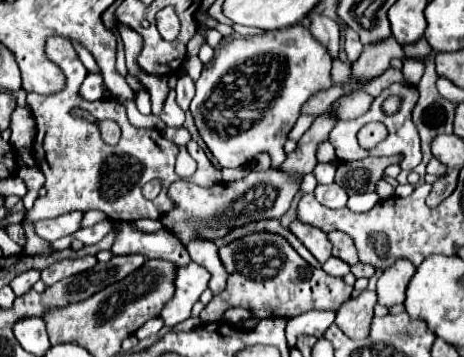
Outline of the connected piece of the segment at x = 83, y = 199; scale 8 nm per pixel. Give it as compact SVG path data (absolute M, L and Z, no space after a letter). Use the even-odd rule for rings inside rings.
M58 36L46 38L46 56L62 70L62 74L66 76L66 86L58 94L26 96L26 102L30 106L38 128L37 141L35 139L35 142L38 142L38 168L46 176L44 188L48 192L44 198L38 198L34 202L34 208L26 214L26 224L24 224L28 238L24 254L44 254L44 256L50 254L50 250L48 242L36 238L34 234L36 220L56 218L74 210L80 212L100 210L112 222L136 222L140 218L158 220L162 214L166 214L172 206L170 198L166 196L166 190L174 180L178 180L178 174L174 172L174 162L180 152L180 148L174 142L170 142L160 130L132 126L126 118L126 108L122 106L122 102L82 100L78 96L78 88L89 72L78 60L76 50L66 38ZM72 108L86 110L88 114L92 114L92 118L116 120L122 130L120 142L116 146L104 144L98 132L98 124L82 116L74 116ZM154 178L162 180L162 192L154 200L146 200L142 196L142 186Z

